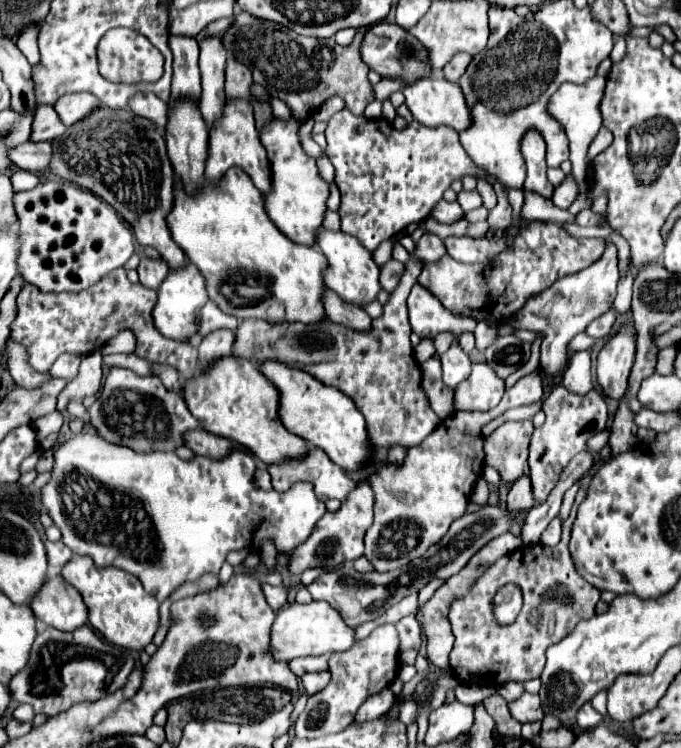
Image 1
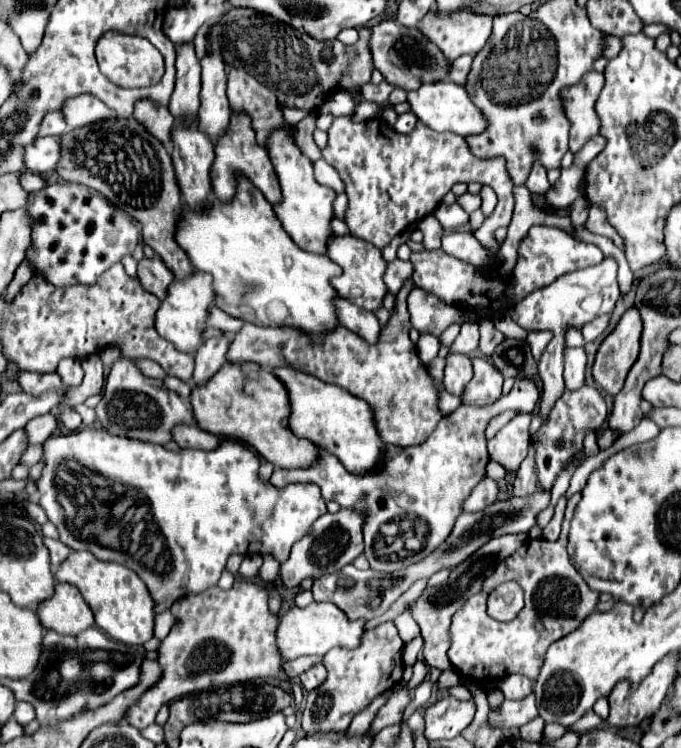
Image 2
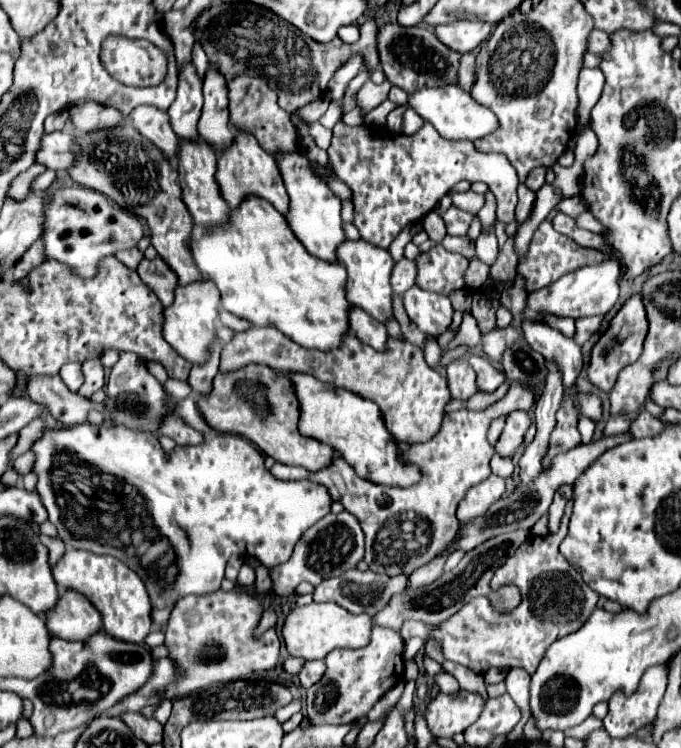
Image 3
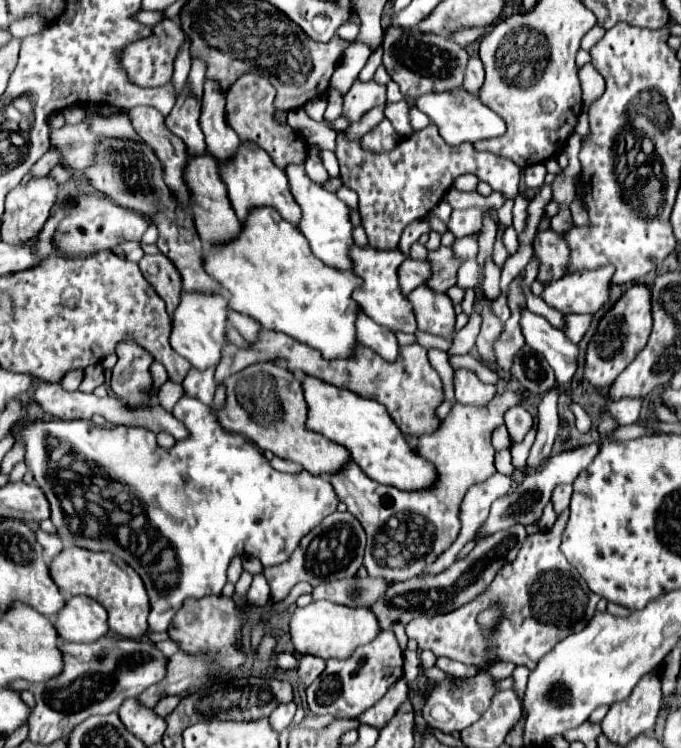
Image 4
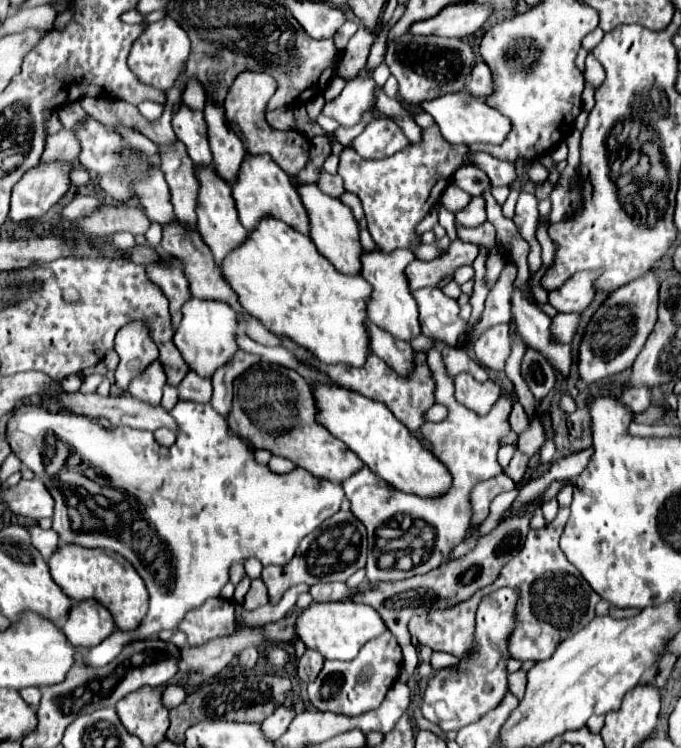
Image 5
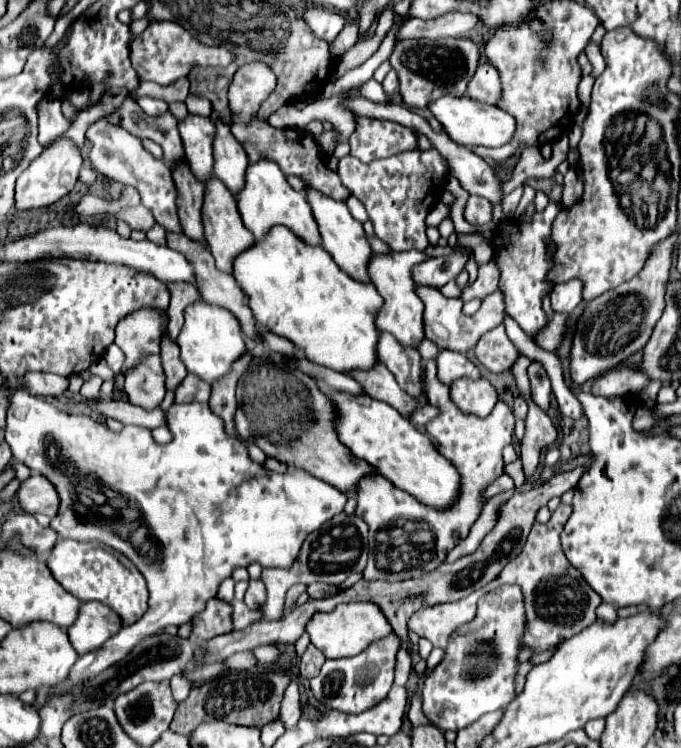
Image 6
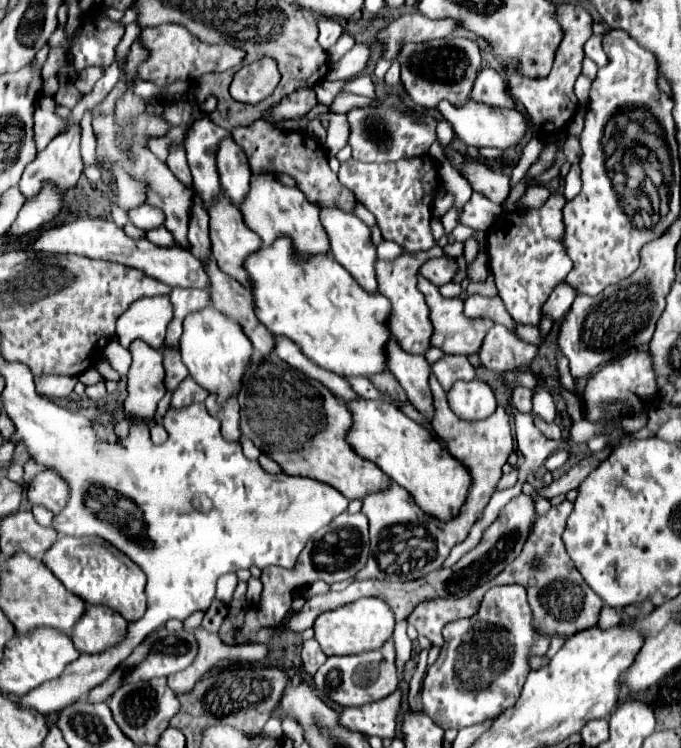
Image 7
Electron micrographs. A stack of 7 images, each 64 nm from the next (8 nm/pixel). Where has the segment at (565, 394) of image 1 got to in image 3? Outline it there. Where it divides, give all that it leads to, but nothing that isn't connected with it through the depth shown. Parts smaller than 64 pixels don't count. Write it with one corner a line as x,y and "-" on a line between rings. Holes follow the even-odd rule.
576,392
574,396
566,396
562,400
560,410
556,412
556,426
550,434
548,452
542,458
542,470
548,470
558,450
572,450
580,446
580,432
578,432
580,416
586,416
595,423
600,422
603,417
602,400
596,394
584,392

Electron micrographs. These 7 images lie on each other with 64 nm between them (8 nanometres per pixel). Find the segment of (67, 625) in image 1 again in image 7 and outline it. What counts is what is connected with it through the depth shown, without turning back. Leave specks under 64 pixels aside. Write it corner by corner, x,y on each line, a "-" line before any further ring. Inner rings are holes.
86,604
84,618
76,622
70,638
80,652
102,652
118,644
126,634
128,622
108,606

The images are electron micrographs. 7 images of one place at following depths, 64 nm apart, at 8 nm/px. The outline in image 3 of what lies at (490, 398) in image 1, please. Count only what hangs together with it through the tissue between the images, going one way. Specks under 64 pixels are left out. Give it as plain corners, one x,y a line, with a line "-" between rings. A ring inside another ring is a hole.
470,356
470,366
476,370
476,384
480,386
480,392
492,394
500,386
500,370
492,368
492,364
482,356

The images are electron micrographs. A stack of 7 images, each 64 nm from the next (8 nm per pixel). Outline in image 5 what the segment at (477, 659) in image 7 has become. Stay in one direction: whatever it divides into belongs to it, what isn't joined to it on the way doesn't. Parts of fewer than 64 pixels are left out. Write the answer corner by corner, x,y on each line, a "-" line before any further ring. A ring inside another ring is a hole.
502,588
492,592
482,600
476,612
476,652
472,652
468,658
460,660
458,668
446,668
438,670
434,678
430,678
428,688
424,692
422,702
422,716
434,724
438,724
444,732
460,730
490,712
498,706
498,702
508,692
506,684
506,640
514,628
514,606
516,606
518,594
510,588

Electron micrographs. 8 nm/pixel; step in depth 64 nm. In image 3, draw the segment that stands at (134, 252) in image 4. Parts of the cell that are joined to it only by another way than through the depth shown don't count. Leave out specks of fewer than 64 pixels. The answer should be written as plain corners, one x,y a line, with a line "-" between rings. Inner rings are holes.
132,248
132,250
122,250
122,252
116,252
116,258
118,258
124,266
128,266
128,268
136,270
138,262
142,260
142,252
138,252
138,248

